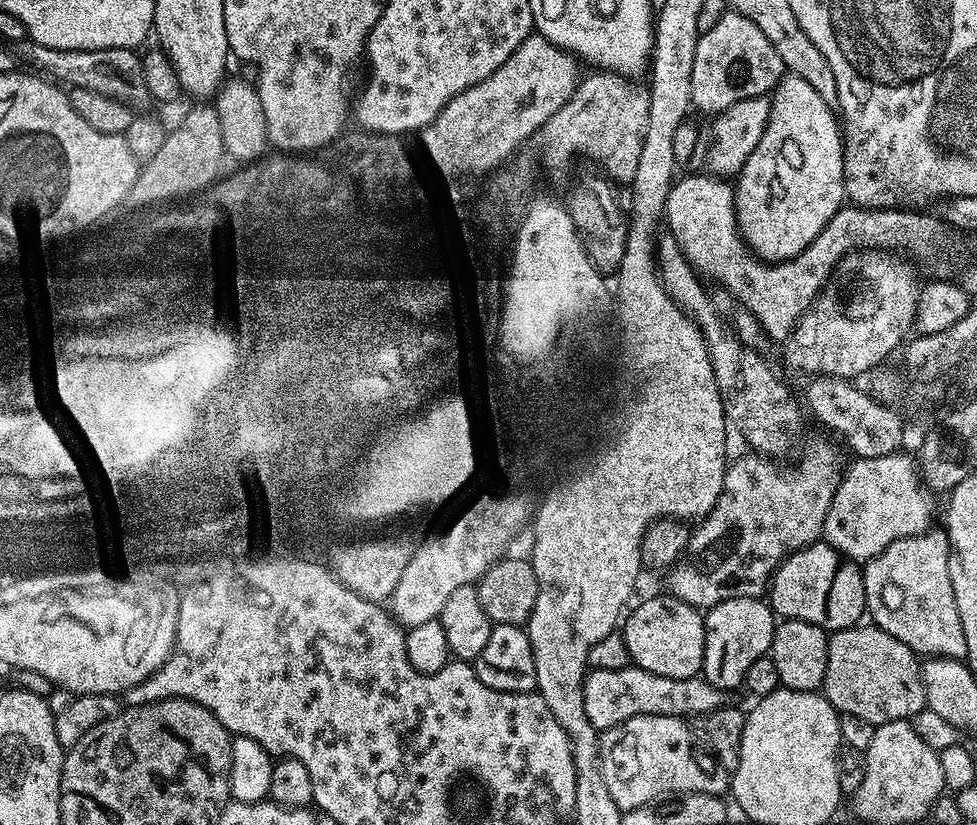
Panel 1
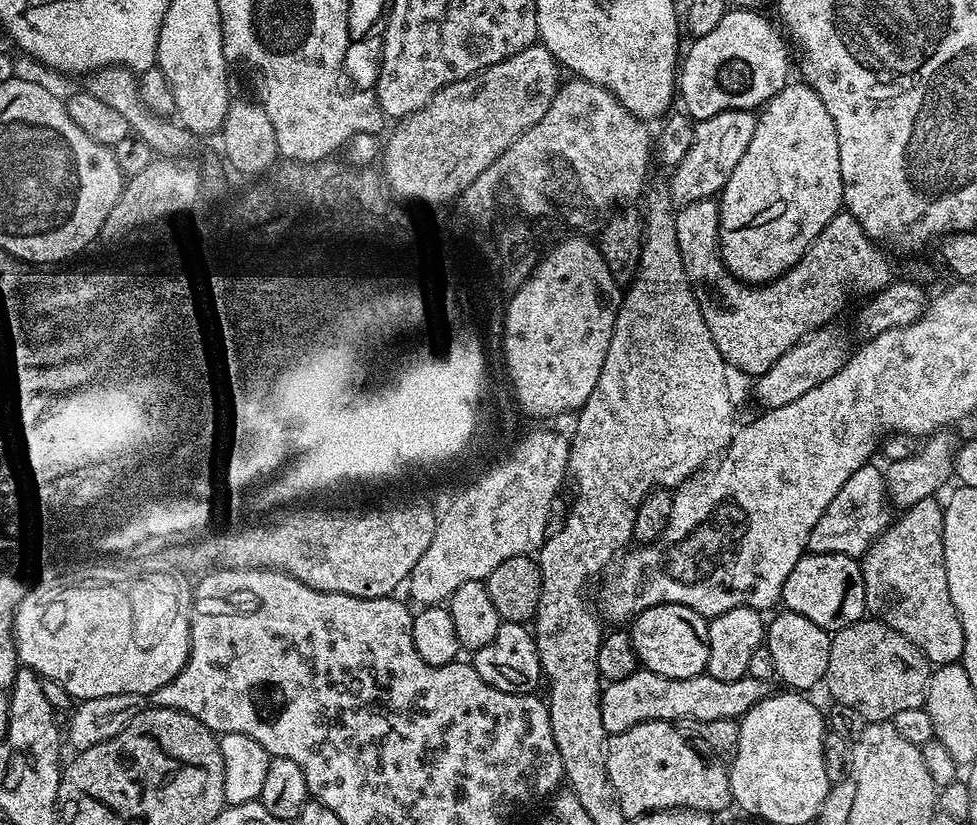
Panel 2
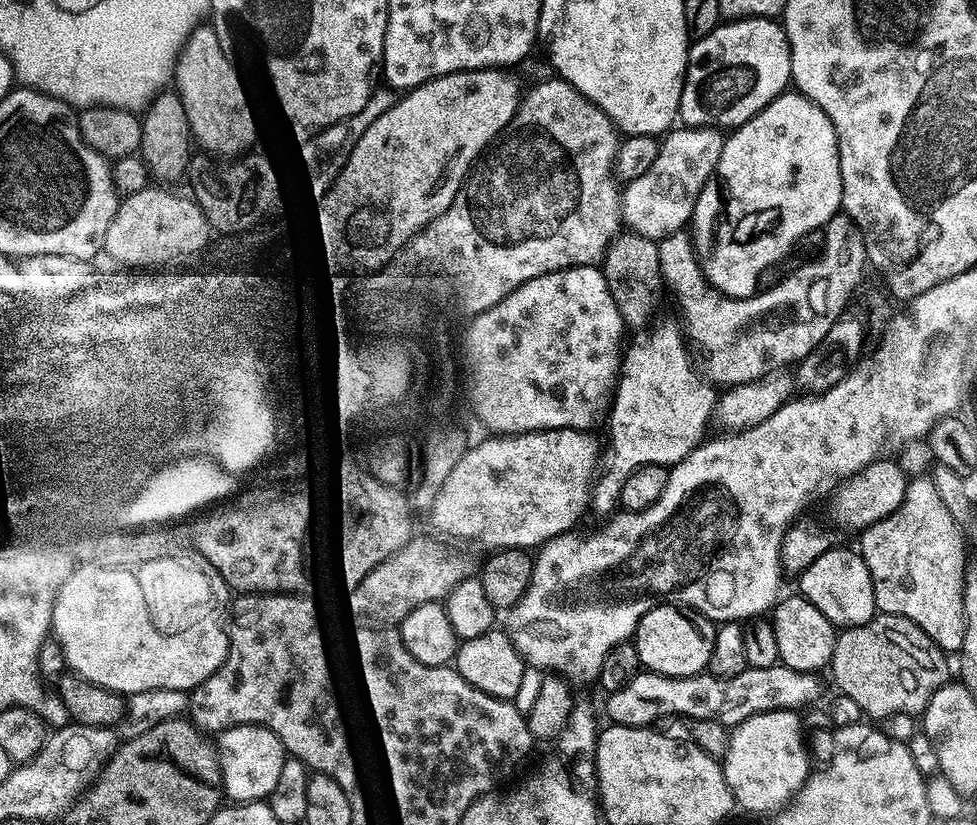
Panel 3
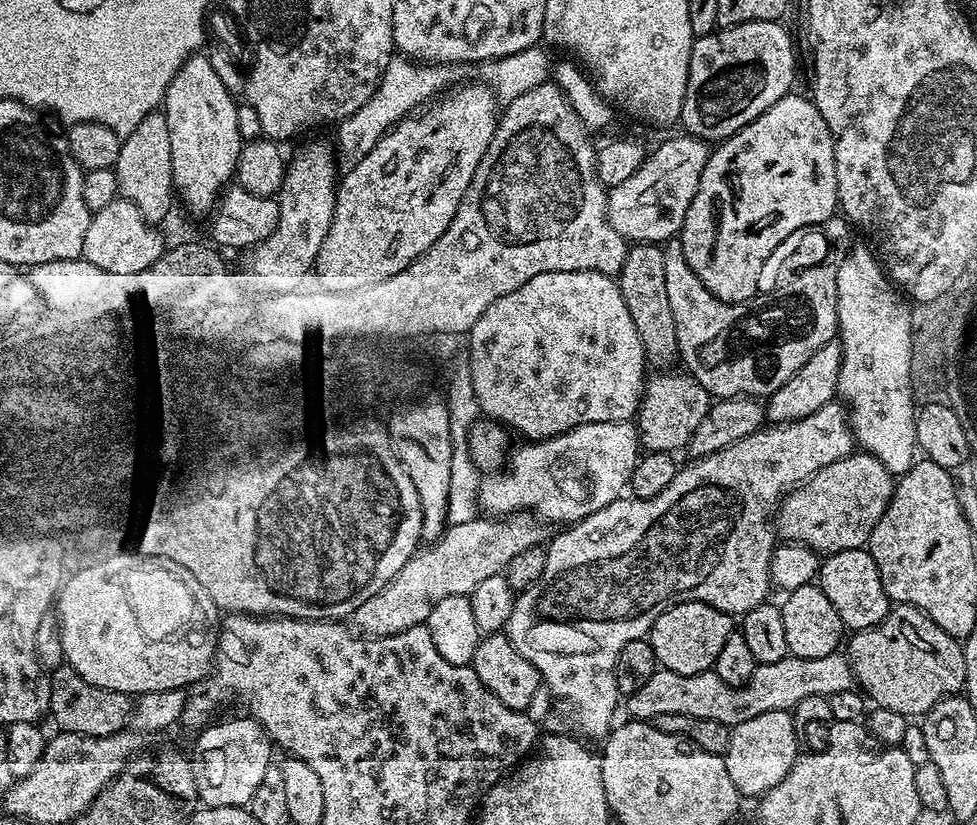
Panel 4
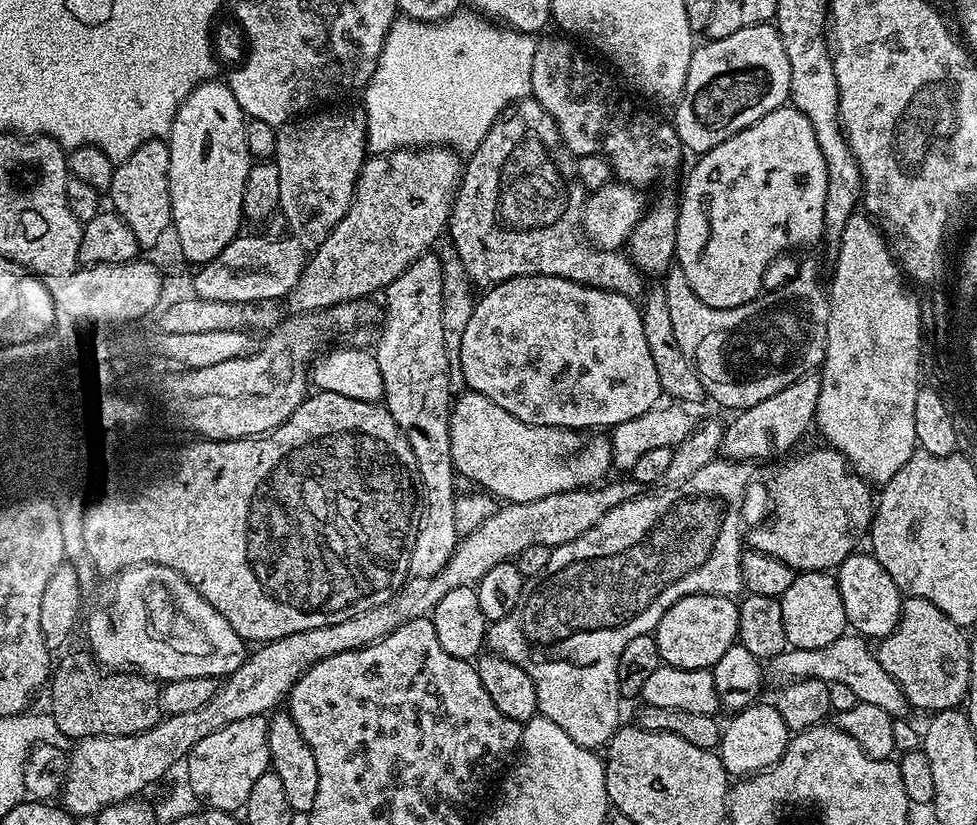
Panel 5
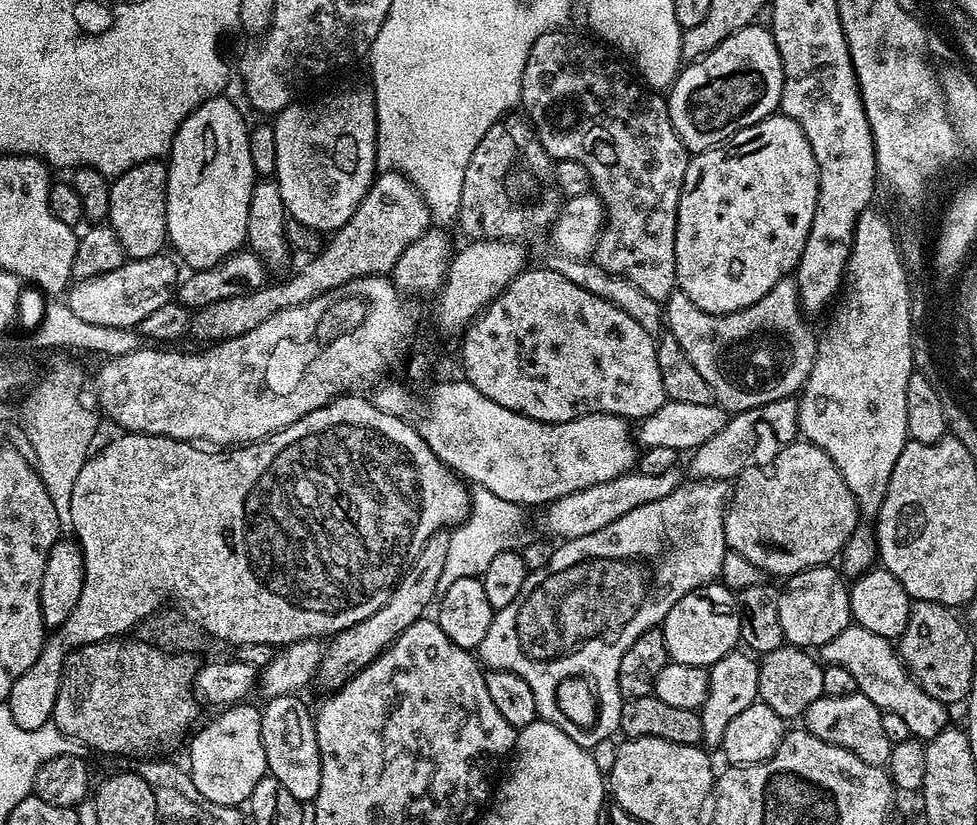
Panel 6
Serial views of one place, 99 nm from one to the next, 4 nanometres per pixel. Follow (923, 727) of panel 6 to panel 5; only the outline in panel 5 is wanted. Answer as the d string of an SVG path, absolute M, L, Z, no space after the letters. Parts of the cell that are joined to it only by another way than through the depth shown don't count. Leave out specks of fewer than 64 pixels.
M845 634L838 637L830 646L822 646L818 650L802 650L801 648L789 647L787 652L778 654L766 664L766 676L769 681L777 680L778 685L784 686L789 682L806 679L820 679L829 684L842 684L850 686L854 690L857 701L870 706L882 706L893 718L900 718L909 711L908 699L904 692L882 670L875 651L870 647L869 641L859 634Z

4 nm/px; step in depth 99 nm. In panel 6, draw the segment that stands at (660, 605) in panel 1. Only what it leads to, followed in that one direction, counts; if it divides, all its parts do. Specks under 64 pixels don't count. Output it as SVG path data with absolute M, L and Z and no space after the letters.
M723 582L704 584L674 602L662 627L671 663L708 668L741 643L740 609L736 593Z

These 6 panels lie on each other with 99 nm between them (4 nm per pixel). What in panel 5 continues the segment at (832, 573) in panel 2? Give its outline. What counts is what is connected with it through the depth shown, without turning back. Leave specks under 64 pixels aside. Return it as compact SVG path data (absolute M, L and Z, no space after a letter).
M871 554L847 556L835 573L838 590L842 594L842 606L846 606L846 618L851 631L865 638L883 638L891 634L900 621L902 593L900 587L886 574L886 570Z

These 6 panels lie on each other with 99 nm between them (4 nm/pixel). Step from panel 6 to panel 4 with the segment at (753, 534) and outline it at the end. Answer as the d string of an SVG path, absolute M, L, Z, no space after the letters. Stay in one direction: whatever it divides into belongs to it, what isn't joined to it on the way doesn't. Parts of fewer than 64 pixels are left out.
M863 450L853 451L851 456L830 462L830 466L822 466L822 470L815 472L805 483L793 488L781 499L774 516L775 535L790 544L804 544L817 554L863 548L867 545L874 526L878 526L878 518L882 518L890 502L893 487L893 473L888 472L886 466L878 462L878 458Z

